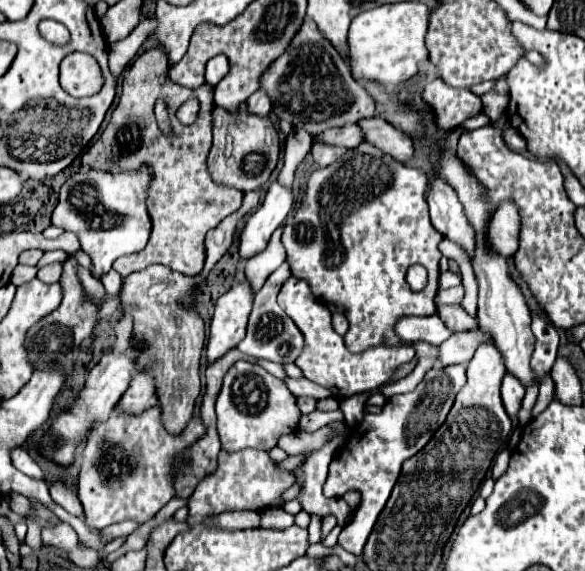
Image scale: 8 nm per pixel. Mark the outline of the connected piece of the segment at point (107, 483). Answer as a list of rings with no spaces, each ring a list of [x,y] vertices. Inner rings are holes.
[[[159,406],[149,408],[139,416],[127,416],[113,410],[107,422],[91,430],[83,450],[77,490],[85,510],[85,524],[101,530],[127,518],[137,522],[151,520],[175,496],[173,476],[169,476],[173,454],[197,442],[197,438],[203,436],[203,430],[201,420],[193,418],[179,436],[167,434],[161,424]]]

